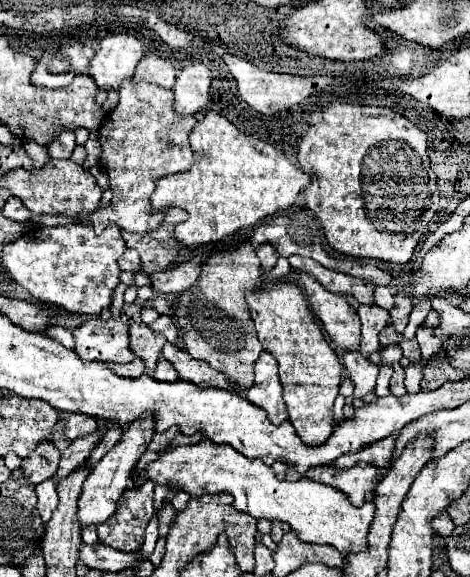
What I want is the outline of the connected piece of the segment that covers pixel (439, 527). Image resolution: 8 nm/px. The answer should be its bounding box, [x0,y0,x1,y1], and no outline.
[432,511,454,535]

